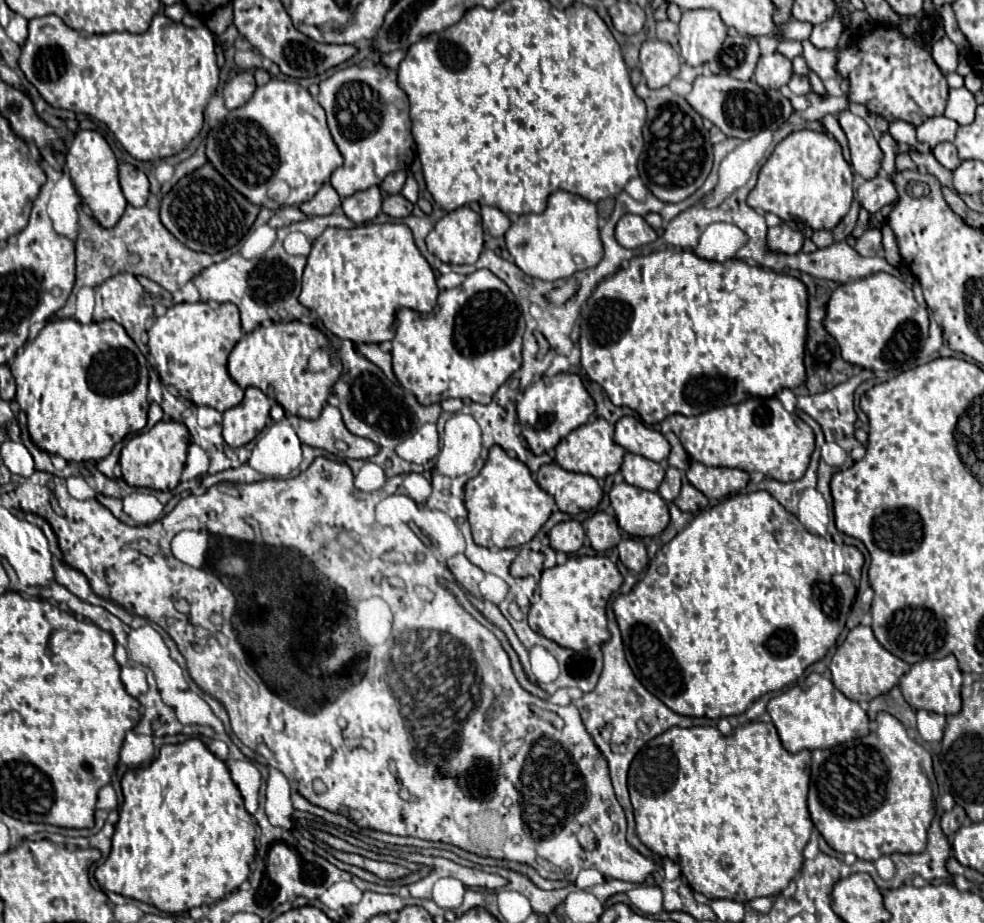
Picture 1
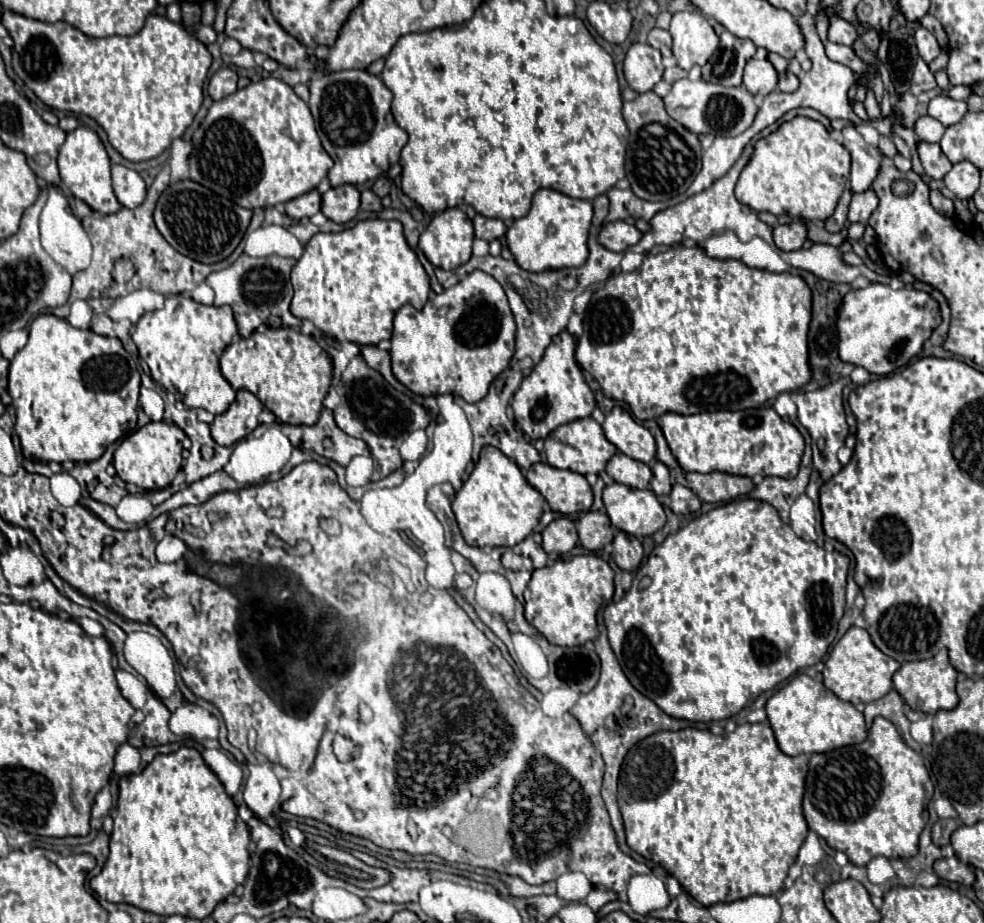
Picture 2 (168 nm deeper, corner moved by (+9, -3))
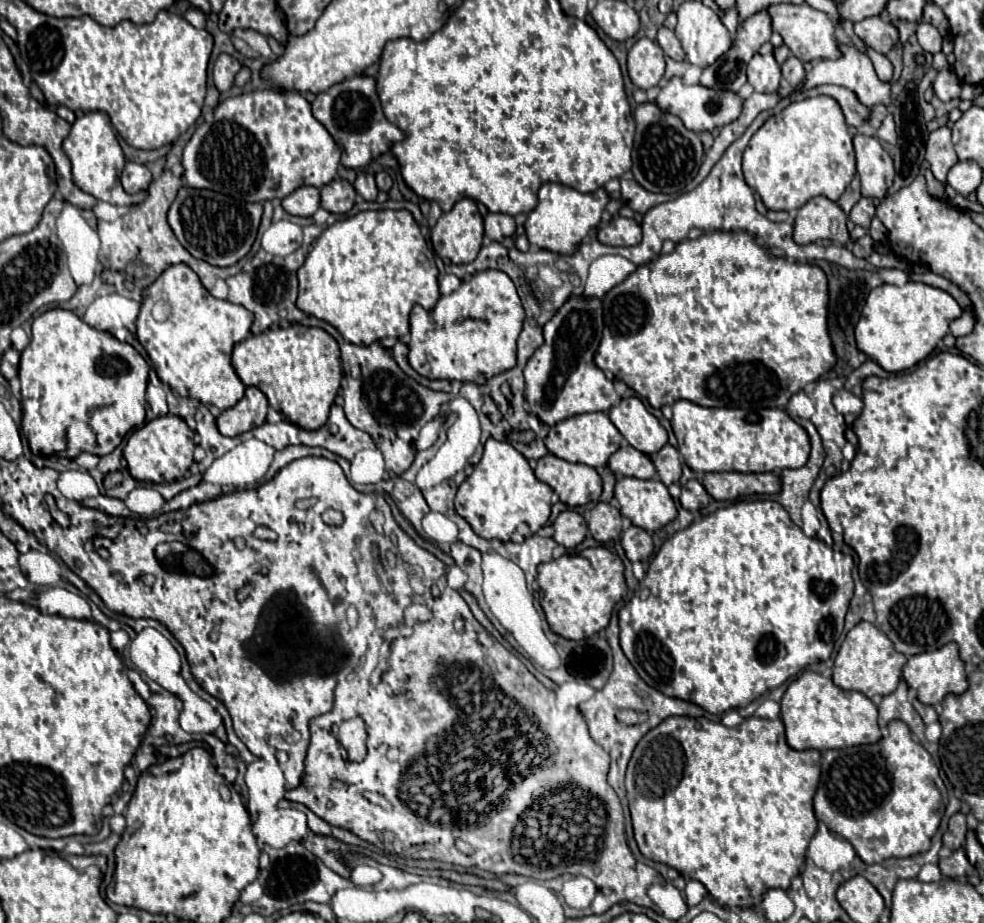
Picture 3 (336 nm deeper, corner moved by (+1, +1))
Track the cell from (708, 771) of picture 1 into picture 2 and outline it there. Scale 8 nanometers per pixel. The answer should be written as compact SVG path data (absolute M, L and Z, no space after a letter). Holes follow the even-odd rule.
M769 722L739 724L733 732L723 734L723 736L717 736L709 730L697 730L697 728L683 728L679 732L671 732L671 730L655 732L653 736L641 740L633 750L629 750L625 764L621 768L621 774L619 774L619 808L623 814L623 822L625 822L627 844L631 850L641 854L643 858L653 860L655 864L663 866L673 878L677 878L677 882L689 892L689 896L693 896L703 906L713 906L719 902L735 902L753 894L777 894L777 890L783 888L789 866L795 862L797 852L807 836L807 822L801 810L807 762L809 758L805 754L787 756L779 750Z

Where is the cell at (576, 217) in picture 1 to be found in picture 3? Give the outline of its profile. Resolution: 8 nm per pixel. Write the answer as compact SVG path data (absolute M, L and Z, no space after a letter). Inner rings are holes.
M553 182L543 184L539 190L537 208L527 216L525 222L525 234L529 238L529 244L557 254L575 254L583 238L589 234L589 230L599 224L607 202L609 196L603 188L589 194L581 194L563 184L553 184Z

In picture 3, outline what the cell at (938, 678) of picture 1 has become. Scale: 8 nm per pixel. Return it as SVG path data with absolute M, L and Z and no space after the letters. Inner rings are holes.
M949 642L943 648L937 648L933 652L923 652L917 656L911 656L907 664L903 666L903 678L909 684L909 688L917 690L917 698L927 704L927 706L937 706L943 702L947 694L963 694L967 690L967 674L965 674L965 664L959 658L957 644Z

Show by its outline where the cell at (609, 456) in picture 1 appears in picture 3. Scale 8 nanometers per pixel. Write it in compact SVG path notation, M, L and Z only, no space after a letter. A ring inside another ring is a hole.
M593 412L593 414L579 414L573 418L567 418L555 426L551 426L551 430L545 438L545 446L549 448L549 452L553 456L557 456L561 460L599 468L599 466L607 466L609 456L619 450L621 440L623 440L623 436L613 426L609 416L605 412Z

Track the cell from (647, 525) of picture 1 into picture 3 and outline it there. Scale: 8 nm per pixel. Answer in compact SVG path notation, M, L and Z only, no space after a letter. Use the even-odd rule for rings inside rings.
M619 478L615 484L615 498L621 514L629 518L633 526L647 532L663 528L677 516L675 502L669 496L667 486L657 478Z

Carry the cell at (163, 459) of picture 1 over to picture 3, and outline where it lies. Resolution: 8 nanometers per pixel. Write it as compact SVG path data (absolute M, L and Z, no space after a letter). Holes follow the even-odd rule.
M167 414L159 416L145 426L137 428L123 450L123 456L127 460L129 472L135 480L139 482L151 482L151 484L161 484L161 482L173 482L181 478L189 466L193 464L193 450L195 450L195 432L181 420L179 416Z

